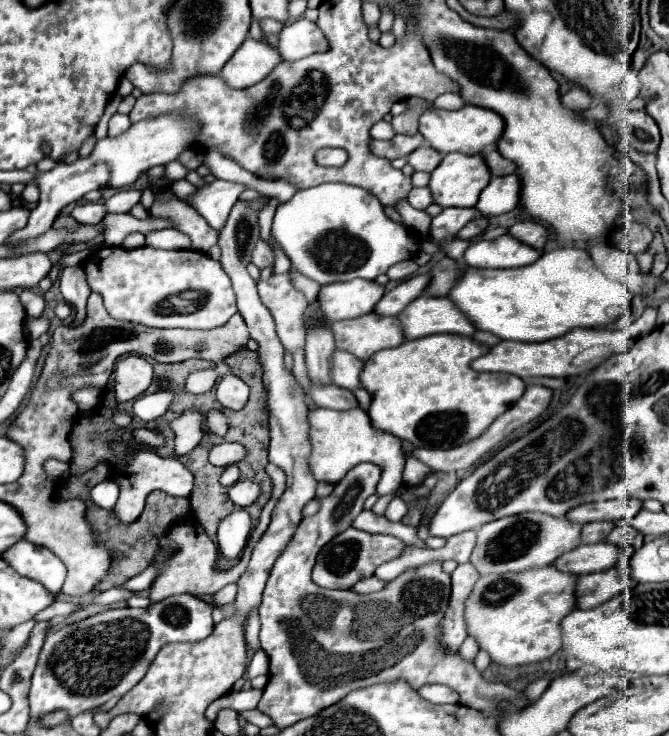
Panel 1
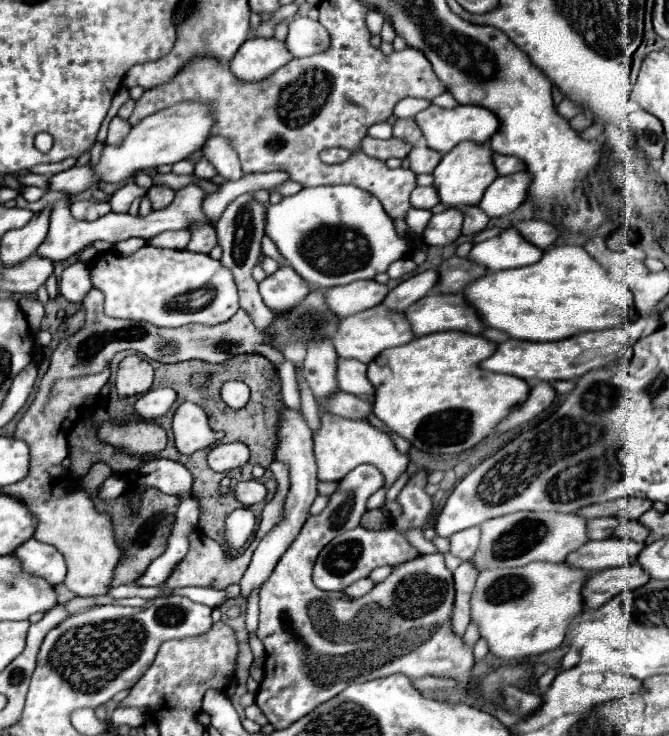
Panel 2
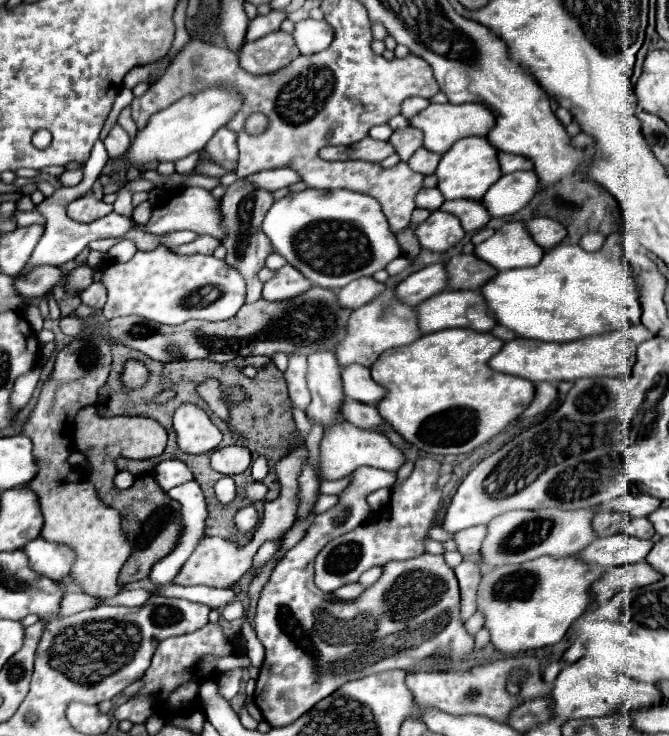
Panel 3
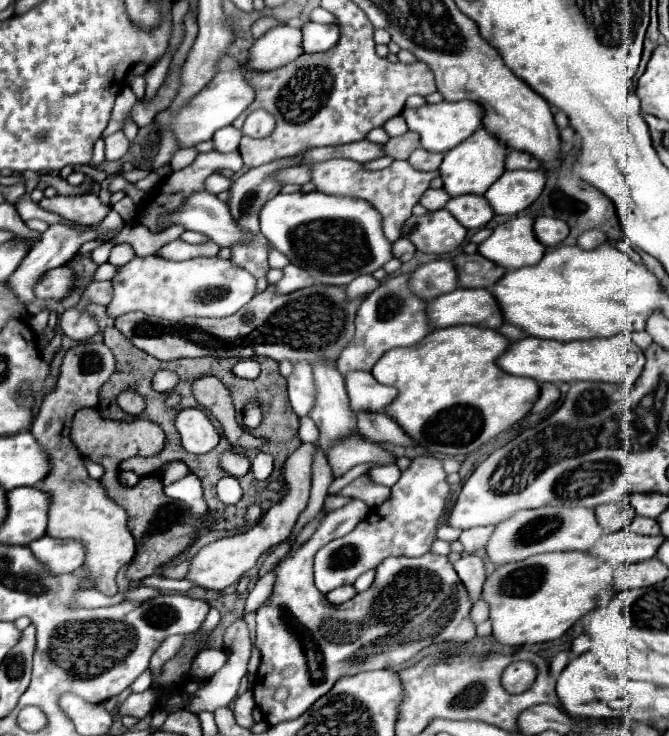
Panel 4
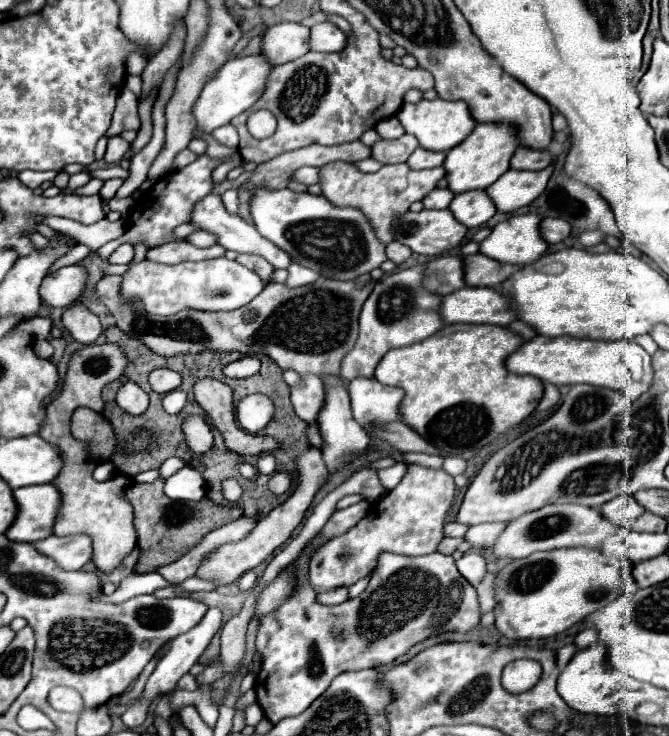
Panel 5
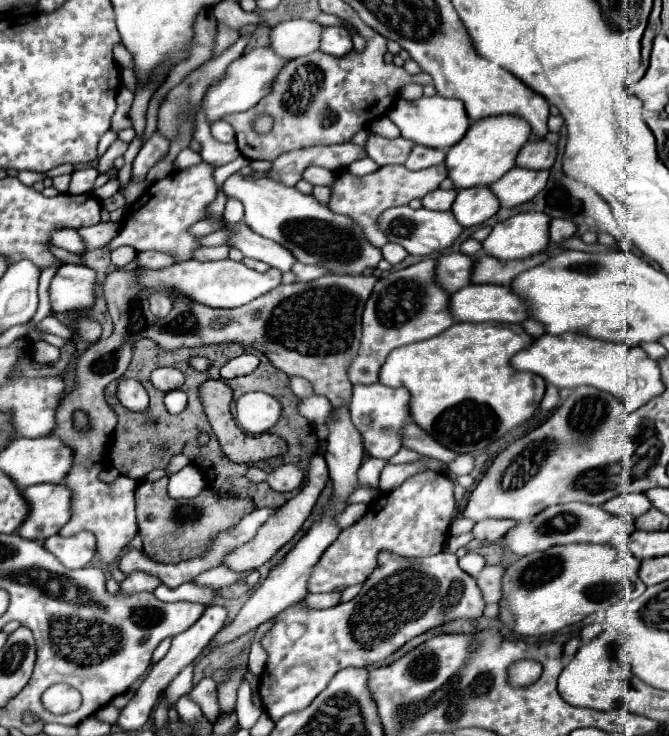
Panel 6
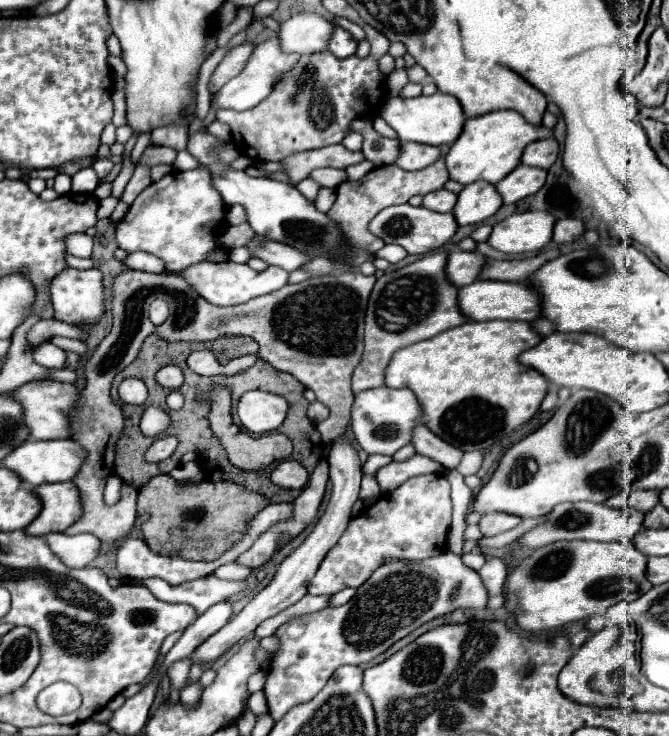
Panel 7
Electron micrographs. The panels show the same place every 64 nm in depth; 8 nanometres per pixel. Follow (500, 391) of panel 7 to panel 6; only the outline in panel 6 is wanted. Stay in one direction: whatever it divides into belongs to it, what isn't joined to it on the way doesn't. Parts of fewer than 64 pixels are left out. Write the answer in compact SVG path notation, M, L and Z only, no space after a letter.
M454 324L442 334L392 350L380 368L380 382L384 386L404 386L410 392L410 418L440 440L456 454L472 454L484 450L496 438L510 432L514 426L526 422L538 408L544 396L544 380L536 374L514 372L510 358L522 348L530 346L532 338L520 326L512 324Z

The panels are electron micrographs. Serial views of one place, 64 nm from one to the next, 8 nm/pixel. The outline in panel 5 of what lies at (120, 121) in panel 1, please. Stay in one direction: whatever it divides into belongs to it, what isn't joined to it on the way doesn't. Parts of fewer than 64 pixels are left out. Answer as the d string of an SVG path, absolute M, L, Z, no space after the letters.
M112 136L112 138L108 138L108 148L106 148L104 160L108 164L116 164L116 162L120 162L124 158L128 148L130 148L130 144L122 136Z

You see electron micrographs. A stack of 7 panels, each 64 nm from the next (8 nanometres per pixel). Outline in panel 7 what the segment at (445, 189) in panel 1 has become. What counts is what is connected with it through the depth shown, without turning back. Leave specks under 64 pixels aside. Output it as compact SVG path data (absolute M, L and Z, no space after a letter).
M498 110L478 118L468 118L460 138L450 146L446 154L446 166L450 178L460 182L462 186L468 186L478 180L496 184L520 164L520 156L530 142L550 136L552 130L548 130L546 126L538 126L538 128L532 126L530 122L524 120L524 116L520 116L514 110Z

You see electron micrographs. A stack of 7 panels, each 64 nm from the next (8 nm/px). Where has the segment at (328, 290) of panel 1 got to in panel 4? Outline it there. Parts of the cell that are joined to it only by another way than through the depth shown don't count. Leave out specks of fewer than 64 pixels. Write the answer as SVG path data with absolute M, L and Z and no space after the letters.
M358 276L356 280L352 280L346 288L348 288L348 296L368 296L376 290L376 286L380 286L380 282L372 276Z

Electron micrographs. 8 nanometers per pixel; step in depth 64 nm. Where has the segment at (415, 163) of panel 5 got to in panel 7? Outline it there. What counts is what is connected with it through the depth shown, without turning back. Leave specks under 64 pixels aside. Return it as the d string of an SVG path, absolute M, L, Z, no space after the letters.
M402 142L402 150L400 150L396 164L404 170L422 170L422 168L434 164L436 160L440 160L440 148L438 146Z

